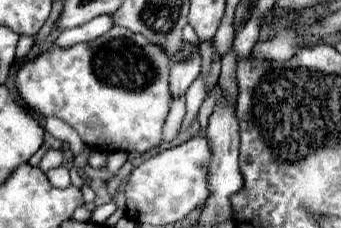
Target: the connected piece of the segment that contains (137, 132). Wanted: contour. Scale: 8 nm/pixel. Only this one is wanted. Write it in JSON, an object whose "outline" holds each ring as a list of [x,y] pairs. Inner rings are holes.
{"outline":[[[114,26],[100,38],[84,44],[76,44],[70,48],[54,48],[44,52],[26,64],[20,66],[16,72],[16,88],[20,98],[44,118],[56,116],[72,126],[84,144],[96,146],[102,152],[122,150],[126,154],[138,152],[144,154],[162,142],[162,124],[170,110],[170,92],[168,92],[168,72],[170,72],[170,58],[166,52],[148,42],[142,34],[134,34],[128,28]]]}

